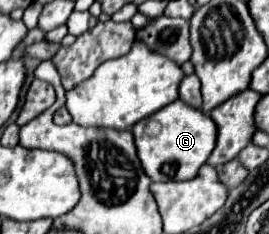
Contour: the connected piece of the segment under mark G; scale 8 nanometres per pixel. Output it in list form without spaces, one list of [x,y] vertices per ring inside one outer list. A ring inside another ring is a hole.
[[[175,100],[169,106],[161,108],[157,114],[151,114],[149,118],[137,122],[133,136],[143,170],[153,182],[191,180],[197,176],[199,168],[207,162],[209,154],[215,148],[217,126],[209,114],[185,104],[183,100]]]

